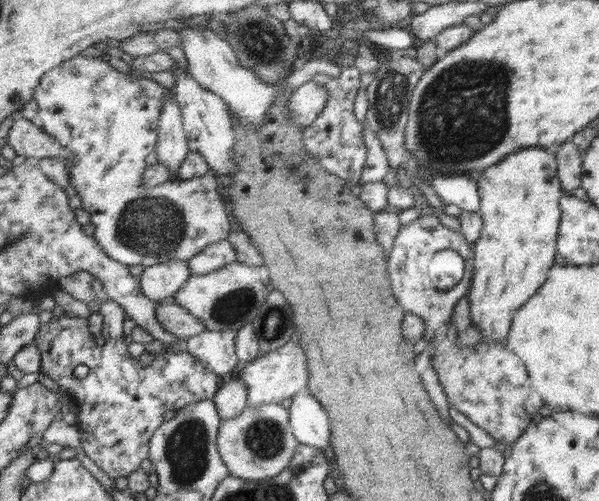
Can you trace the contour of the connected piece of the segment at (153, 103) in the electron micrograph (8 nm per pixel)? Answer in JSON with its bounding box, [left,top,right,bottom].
[34,53,231,268]

